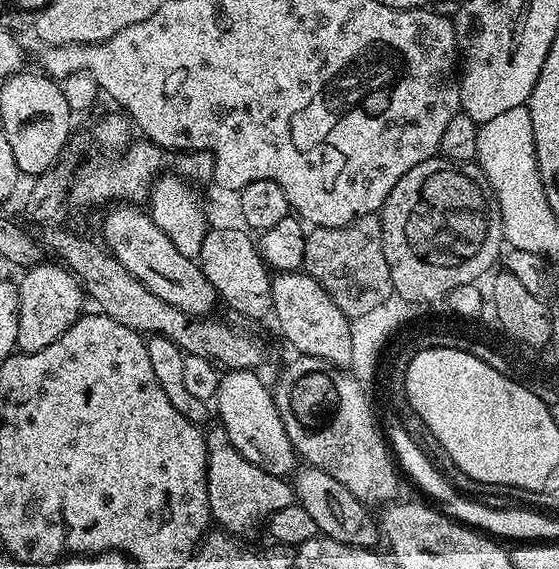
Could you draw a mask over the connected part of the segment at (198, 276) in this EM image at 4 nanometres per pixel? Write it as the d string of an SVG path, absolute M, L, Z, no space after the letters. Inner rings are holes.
M116 203L105 213L108 214L104 217L103 244L118 259L118 263L126 267L126 271L142 283L142 287L154 291L158 299L178 307L178 311L186 311L191 317L207 317L213 312L218 298L214 287L210 287L210 279L206 279L193 258L182 255L182 251L178 251L174 243L162 235L143 208L132 203Z

